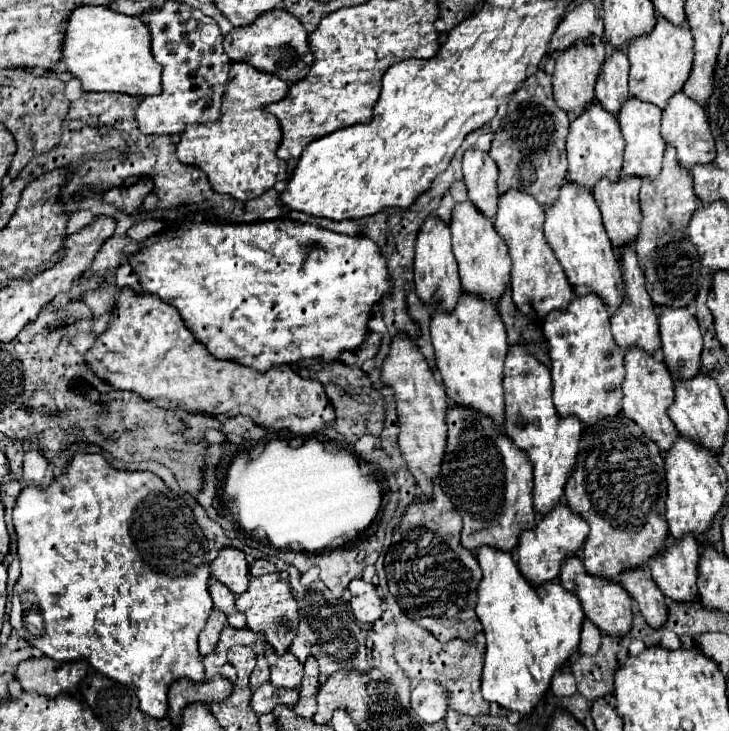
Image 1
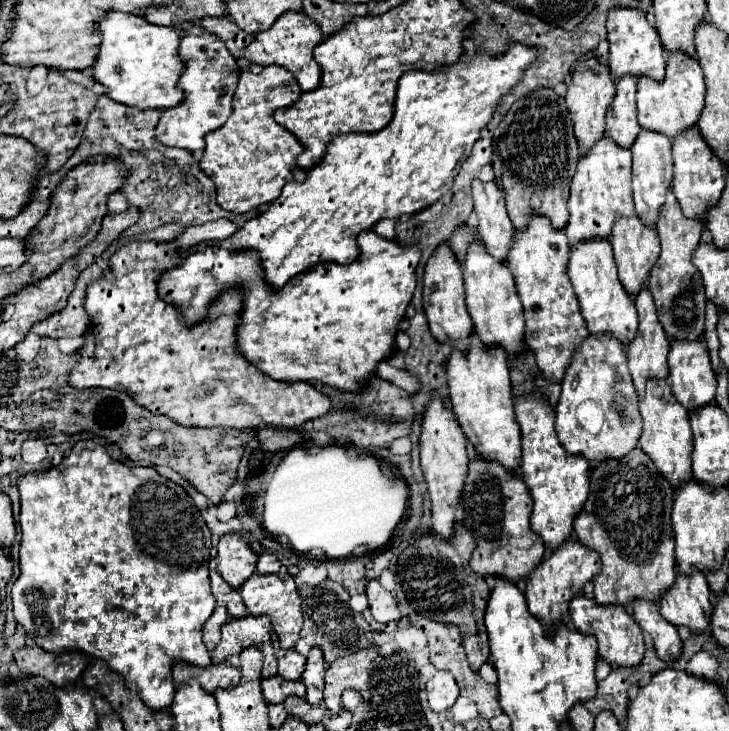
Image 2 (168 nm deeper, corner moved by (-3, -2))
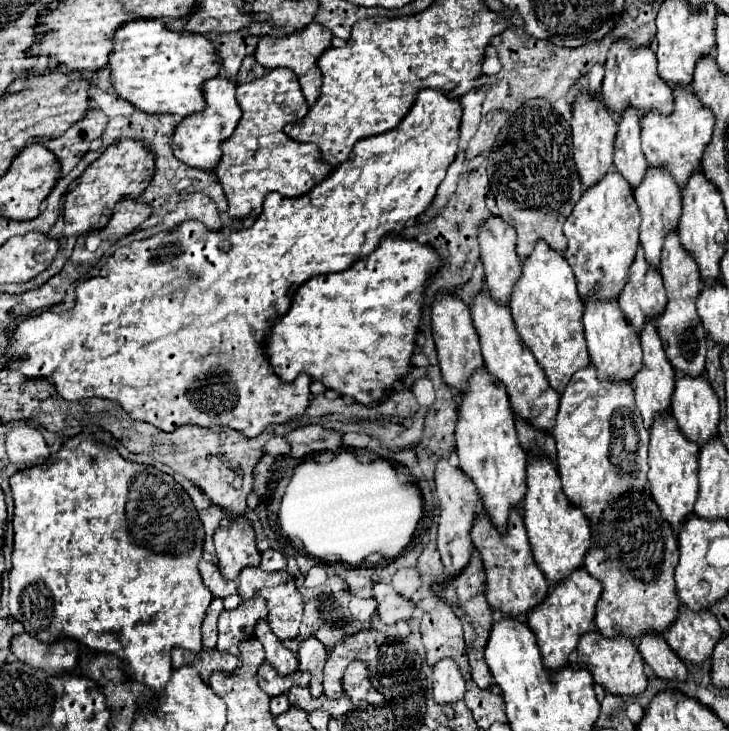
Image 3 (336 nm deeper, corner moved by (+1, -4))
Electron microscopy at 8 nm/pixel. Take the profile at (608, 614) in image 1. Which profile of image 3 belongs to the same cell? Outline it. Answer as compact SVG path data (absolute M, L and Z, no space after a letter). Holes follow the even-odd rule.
M593 630L593 634L589 632L579 640L577 654L579 654L579 666L589 670L593 674L593 682L603 686L609 694L639 696L645 692L645 688L647 688L647 676L643 670L645 662L635 646L635 642L631 642L629 638L623 638L623 636L605 638L597 630Z

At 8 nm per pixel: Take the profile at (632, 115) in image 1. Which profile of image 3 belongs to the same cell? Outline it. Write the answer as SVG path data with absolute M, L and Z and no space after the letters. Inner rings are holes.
M649 168L645 174L645 180L641 186L635 190L635 200L641 210L641 246L645 250L645 258L653 268L659 268L659 258L663 250L663 238L671 232L677 230L679 226L679 214L681 214L681 192L671 178L671 174L663 168Z

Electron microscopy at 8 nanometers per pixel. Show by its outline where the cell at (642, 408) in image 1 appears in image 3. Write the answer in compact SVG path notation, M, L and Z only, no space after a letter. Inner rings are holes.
M667 414L667 418L657 416L657 420L649 432L651 432L651 442L649 442L651 496L659 504L663 518L667 518L667 522L671 524L671 528L677 534L681 530L683 522L689 518L689 514L693 514L693 506L695 506L697 496L699 496L699 478L697 478L699 448L697 448L697 444L689 442L681 434L681 430L679 430L679 426L671 414Z

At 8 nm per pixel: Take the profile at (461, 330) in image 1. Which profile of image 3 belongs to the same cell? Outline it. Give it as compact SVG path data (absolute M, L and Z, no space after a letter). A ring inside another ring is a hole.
M485 368L471 376L467 392L461 396L455 438L459 466L477 486L487 516L499 532L507 530L511 506L519 508L527 494L527 454L517 440L515 418L505 386L497 382L497 378L493 378Z

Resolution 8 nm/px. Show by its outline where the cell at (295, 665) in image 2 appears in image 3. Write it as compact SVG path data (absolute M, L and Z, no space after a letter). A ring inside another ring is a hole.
M261 620L259 624L255 624L255 636L259 638L259 642L265 648L265 660L275 666L279 670L279 674L293 674L297 670L297 656L283 646L283 642L279 638L275 638L275 634L271 632L271 628L267 626L265 620Z

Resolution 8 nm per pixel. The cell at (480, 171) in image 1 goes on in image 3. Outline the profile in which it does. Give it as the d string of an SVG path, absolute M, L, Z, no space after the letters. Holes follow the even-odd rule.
M489 218L479 230L481 262L485 266L485 284L495 302L507 306L511 286L519 280L521 258L515 252L515 230L501 218Z

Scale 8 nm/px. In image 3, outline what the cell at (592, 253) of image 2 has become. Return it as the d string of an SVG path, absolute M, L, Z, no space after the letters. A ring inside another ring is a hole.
M587 300L585 302L585 340L591 356L591 364L597 366L599 380L623 380L633 382L639 366L643 366L643 352L639 344L639 336L633 334L633 328L625 320L617 302L599 302Z

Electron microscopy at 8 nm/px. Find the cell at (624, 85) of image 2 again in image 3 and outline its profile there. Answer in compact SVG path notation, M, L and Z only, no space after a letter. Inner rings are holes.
M627 108L617 124L615 138L615 170L631 184L631 188L643 182L643 174L649 164L641 150L641 126L633 108Z

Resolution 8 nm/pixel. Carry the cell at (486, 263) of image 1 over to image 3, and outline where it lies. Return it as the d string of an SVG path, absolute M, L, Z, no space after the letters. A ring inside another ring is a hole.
M481 292L475 296L471 318L481 338L481 352L485 358L485 368L507 388L509 402L513 406L515 416L529 422L537 430L551 432L555 428L555 414L559 410L561 396L555 390L551 390L547 376L543 374L543 368L537 366L535 356L527 350L527 346L523 346L523 340L519 338L515 330L509 306L499 306L489 294Z

